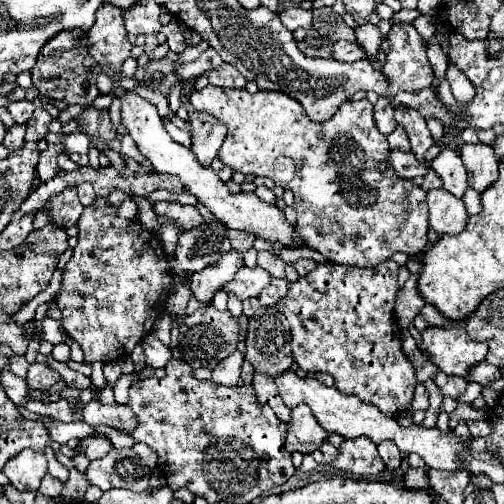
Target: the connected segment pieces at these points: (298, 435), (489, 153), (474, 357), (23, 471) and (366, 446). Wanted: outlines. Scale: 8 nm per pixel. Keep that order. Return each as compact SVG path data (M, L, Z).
M297 405L295 409L291 409L291 421L287 425L287 439L285 439L285 449L289 453L293 451L311 453L321 447L325 437L327 431L317 423L307 405Z
M485 143L463 145L461 159L463 159L463 165L469 175L469 185L473 189L477 189L481 193L491 183L495 183L499 171L497 171L497 157L495 157L491 145L485 145Z
M461 325L429 327L423 331L423 347L433 355L433 363L447 375L467 377L473 365L485 361L489 345L473 341Z
M25 449L3 467L3 473L19 491L37 491L47 473L47 457L43 451Z
M343 439L339 447L339 459L333 465L337 473L351 479L369 479L383 471L383 461L371 439Z

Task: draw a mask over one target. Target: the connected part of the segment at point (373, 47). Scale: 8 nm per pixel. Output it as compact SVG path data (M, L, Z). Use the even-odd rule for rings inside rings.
M365 23L365 25L355 25L355 35L357 35L357 43L365 47L369 57L375 57L379 47L381 47L381 31L377 25L373 23Z

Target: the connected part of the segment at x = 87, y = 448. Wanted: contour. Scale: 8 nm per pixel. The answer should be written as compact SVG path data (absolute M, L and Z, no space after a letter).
M95 435L95 437L87 437L81 445L81 451L89 457L89 459L101 459L105 457L109 451L113 451L113 443L107 435Z

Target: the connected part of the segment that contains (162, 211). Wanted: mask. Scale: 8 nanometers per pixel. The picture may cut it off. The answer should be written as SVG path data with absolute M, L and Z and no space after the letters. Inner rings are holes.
M155 203L157 215L167 215L175 223L179 223L183 229L191 229L195 225L203 223L201 213L193 205L181 205L181 203Z

